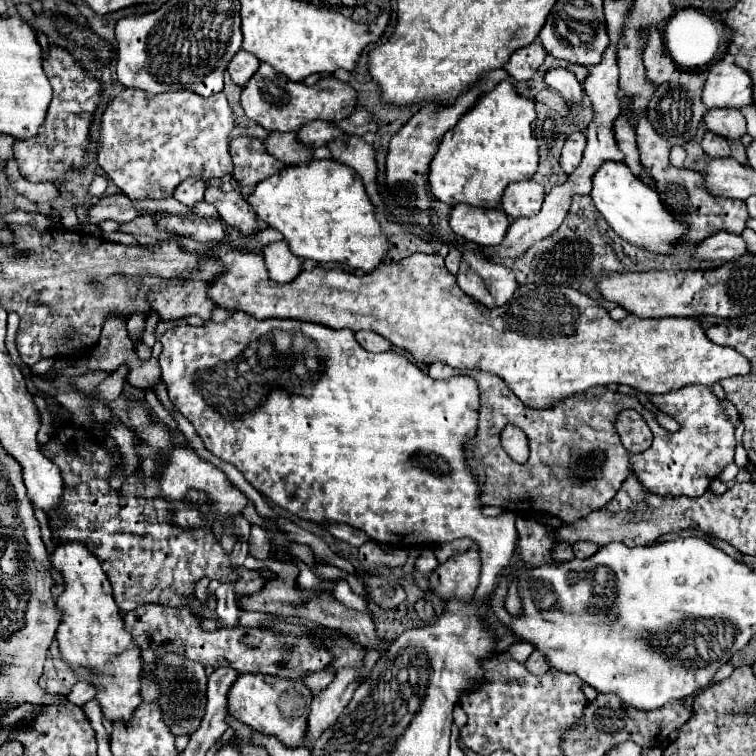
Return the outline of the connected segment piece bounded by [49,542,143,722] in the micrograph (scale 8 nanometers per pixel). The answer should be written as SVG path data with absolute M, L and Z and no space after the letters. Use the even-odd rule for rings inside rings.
M55 542L55 548L49 554L49 560L51 560L51 566L61 574L63 586L65 586L65 590L61 592L61 596L57 598L57 604L55 604L57 612L61 612L61 624L57 630L57 642L59 642L61 656L71 668L87 666L99 674L95 684L103 692L97 692L95 698L99 700L105 718L109 718L111 722L113 720L129 720L133 710L137 708L137 704L141 704L139 674L143 672L143 660L141 660L141 652L137 650L137 646L133 646L131 636L123 628L123 618L121 618L119 608L113 600L111 584L107 580L105 572L101 570L97 556L93 556L93 552L89 552L89 548L83 542Z

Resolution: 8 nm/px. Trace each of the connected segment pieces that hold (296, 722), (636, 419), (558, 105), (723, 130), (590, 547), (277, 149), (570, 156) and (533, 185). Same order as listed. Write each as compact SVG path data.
M241 674L229 690L227 712L239 722L255 728L257 732L273 734L285 742L285 746L303 746L305 718L309 714L313 694L305 690L301 680L263 676L263 674Z
M635 410L619 412L615 428L617 428L617 434L621 436L625 450L631 454L645 452L653 442L653 432L649 430L643 416L637 414Z
M545 88L545 90L541 90L537 96L535 96L535 102L541 102L541 104L547 104L547 106L551 106L551 108L555 108L557 112L561 112L563 116L569 112L569 108L565 106L565 102L563 102L563 98L555 92L555 90L551 90L551 88Z
M707 110L705 118L703 118L707 130L717 132L721 136L725 136L727 140L735 140L741 138L743 134L747 134L745 128L745 118L741 114L741 110Z
M577 542L577 544L573 544L575 558L589 558L589 556L593 556L597 550L599 550L599 546L593 544L593 542Z
M293 132L269 134L267 138L263 138L263 146L265 146L267 154L271 154L273 158L277 158L285 164L301 164L301 162L311 160L311 152L297 142Z
M573 132L573 134L565 140L565 146L563 146L561 158L559 158L561 170L563 170L565 174L575 172L575 168L577 168L579 162L581 162L583 148L585 148L585 134L583 134L583 132Z
M515 182L509 184L503 192L501 207L511 218L521 216L535 216L541 210L541 202L545 198L543 186L537 182Z

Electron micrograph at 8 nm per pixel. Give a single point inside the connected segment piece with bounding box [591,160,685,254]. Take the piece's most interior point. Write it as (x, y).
(633, 210)

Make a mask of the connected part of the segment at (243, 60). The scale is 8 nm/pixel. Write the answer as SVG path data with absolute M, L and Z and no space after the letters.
M239 50L237 58L233 58L233 62L229 62L227 70L229 70L229 74L231 74L231 78L233 78L235 84L245 86L245 82L257 72L259 64L261 62L253 54L249 54L245 50Z

